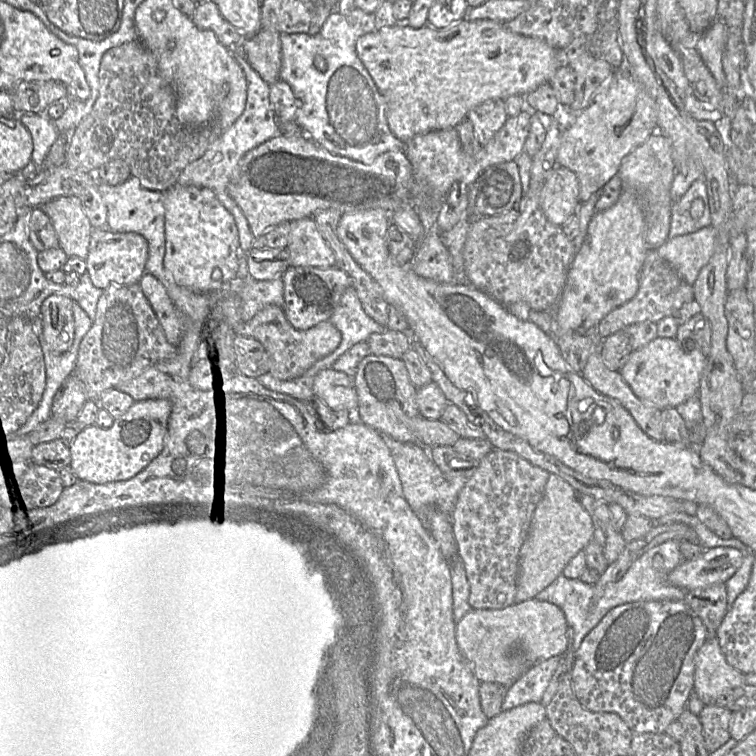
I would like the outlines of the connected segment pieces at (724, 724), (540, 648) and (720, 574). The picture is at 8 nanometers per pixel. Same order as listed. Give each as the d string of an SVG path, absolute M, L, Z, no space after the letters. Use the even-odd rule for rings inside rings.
M715 704L704 706L698 715L703 729L706 750L711 753L720 748L730 738L732 712Z
M530 599L504 609L471 609L456 624L455 636L460 652L471 664L480 683L497 682L509 688L526 672L514 676L508 663L508 649L519 645L533 664L563 655L569 649L567 628L565 615L558 606Z
M732 547L704 549L702 554L692 560L684 560L667 577L670 584L688 591L706 588L718 583L726 583L741 566L745 553Z

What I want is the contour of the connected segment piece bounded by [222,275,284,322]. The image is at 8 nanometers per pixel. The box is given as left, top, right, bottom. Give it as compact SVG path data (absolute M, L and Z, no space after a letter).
M282 275L270 280L239 279L223 283L224 293L237 293L241 300L241 320L247 322L268 305L283 307L284 280Z

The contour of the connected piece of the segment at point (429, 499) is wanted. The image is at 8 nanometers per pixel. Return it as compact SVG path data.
M386 434L382 439L394 460L402 484L405 499L418 515L423 526L426 524L426 509L435 507L451 516L462 488L468 478L468 469L452 469L444 473L435 464L426 447L419 443L399 442Z

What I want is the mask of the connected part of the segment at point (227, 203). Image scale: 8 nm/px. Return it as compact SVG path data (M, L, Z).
M231 50L237 62L240 64L247 80L247 102L242 115L229 127L222 132L218 138L208 147L203 156L188 164L179 178L176 185L195 186L208 188L214 192L217 199L233 215L239 234L240 249L242 254L246 254L254 248L253 243L256 237L253 235L247 218L241 208L228 194L228 184L240 159L251 149L265 143L284 133L277 119L275 110L270 102L270 85L251 67L241 52Z

